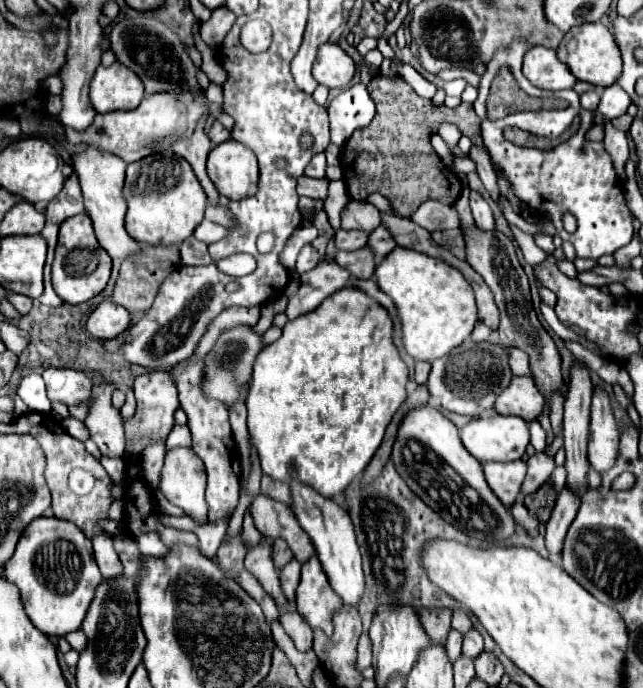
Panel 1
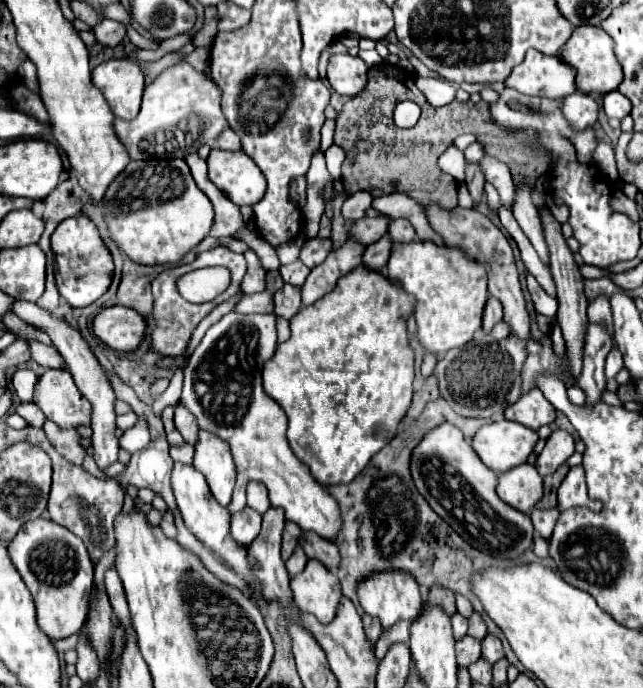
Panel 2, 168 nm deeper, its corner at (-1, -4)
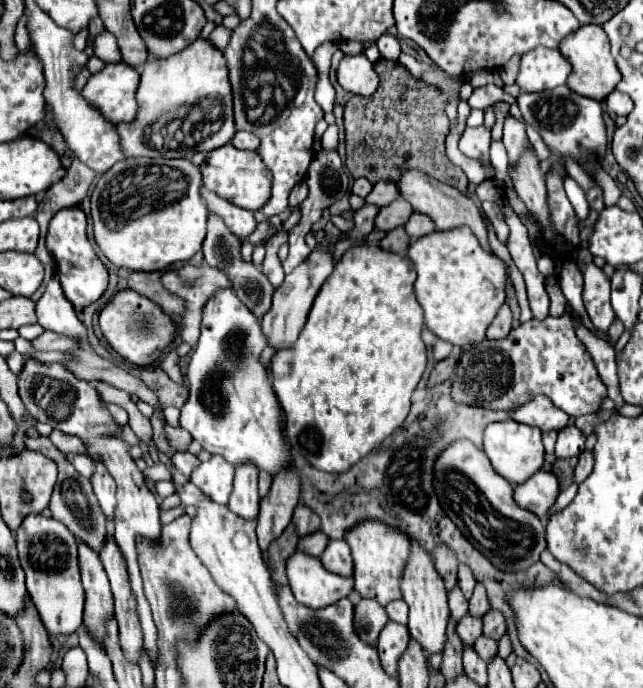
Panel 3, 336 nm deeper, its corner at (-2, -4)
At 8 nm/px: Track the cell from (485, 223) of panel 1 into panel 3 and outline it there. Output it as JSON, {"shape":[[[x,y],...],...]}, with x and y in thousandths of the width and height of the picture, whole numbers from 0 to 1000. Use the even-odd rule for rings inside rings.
{"shape":[[[748,182],[748,185],[723,185],[717,202],[714,202],[714,217],[736,231],[760,231],[760,208],[764,208],[764,190]]]}

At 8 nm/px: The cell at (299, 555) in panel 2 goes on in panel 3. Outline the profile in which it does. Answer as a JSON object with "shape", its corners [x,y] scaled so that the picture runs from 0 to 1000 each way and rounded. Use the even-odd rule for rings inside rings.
{"shape":[[[490,772],[490,775],[465,783],[465,798],[471,798],[474,804],[484,804],[490,810],[496,810],[505,801],[509,789],[512,789],[509,778],[502,772]]]}

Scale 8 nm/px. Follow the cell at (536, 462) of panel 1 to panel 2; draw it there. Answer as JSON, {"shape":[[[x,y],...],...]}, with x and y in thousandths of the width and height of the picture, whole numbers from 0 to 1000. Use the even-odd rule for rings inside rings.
{"shape":[[[862,626],[852,641],[849,650],[843,653],[843,658],[834,667],[834,682],[843,693],[852,693],[855,688],[862,688],[886,661],[893,658],[893,638],[883,626]]]}

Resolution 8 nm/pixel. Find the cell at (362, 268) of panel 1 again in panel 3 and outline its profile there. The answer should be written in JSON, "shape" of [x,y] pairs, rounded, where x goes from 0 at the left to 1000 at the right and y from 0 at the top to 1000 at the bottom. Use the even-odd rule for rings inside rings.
{"shape":[[[624,327],[621,333],[611,333],[605,339],[599,339],[599,344],[589,350],[589,356],[602,365],[611,365],[611,368],[633,368],[633,359],[639,353],[639,344],[633,344],[630,339],[630,330]]]}

